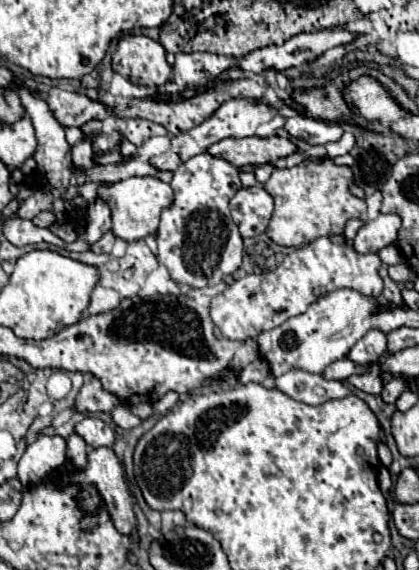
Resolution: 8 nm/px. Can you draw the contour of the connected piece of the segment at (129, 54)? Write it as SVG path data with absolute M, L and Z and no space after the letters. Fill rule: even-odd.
M147 36L121 38L113 54L113 70L139 86L161 86L171 80L163 46Z

